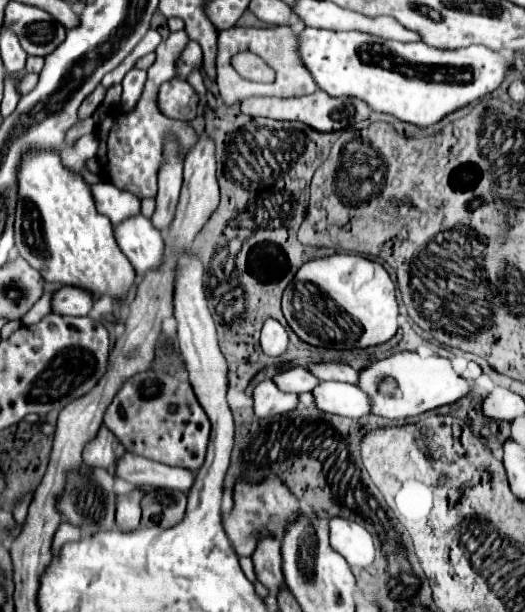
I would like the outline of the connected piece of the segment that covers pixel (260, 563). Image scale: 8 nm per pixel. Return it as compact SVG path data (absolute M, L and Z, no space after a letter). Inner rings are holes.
M261 537L255 553L253 553L253 563L255 563L255 573L257 579L271 591L277 593L283 585L283 569L281 569L281 553L279 553L281 541L277 537Z

